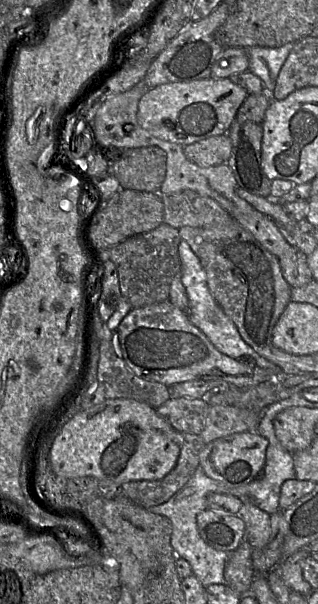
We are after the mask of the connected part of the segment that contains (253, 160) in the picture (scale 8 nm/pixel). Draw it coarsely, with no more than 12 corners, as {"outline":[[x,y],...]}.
{"outline":[[238,123],[227,165],[238,187],[269,198],[262,124]]}

